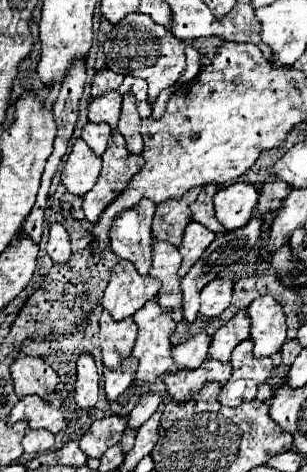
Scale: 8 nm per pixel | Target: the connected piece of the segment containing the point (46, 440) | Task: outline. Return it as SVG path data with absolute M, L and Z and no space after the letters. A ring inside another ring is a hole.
M28 429L28 433L22 439L22 447L26 453L38 455L48 451L54 445L54 435L44 429Z

